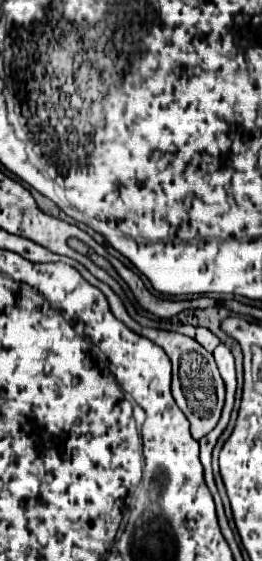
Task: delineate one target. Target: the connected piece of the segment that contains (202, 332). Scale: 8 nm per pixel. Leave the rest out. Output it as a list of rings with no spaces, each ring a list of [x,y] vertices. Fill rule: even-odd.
[[[187,325],[187,335],[189,337],[195,337],[207,351],[213,351],[219,343],[219,339],[207,329],[207,327],[193,327],[193,325]]]

